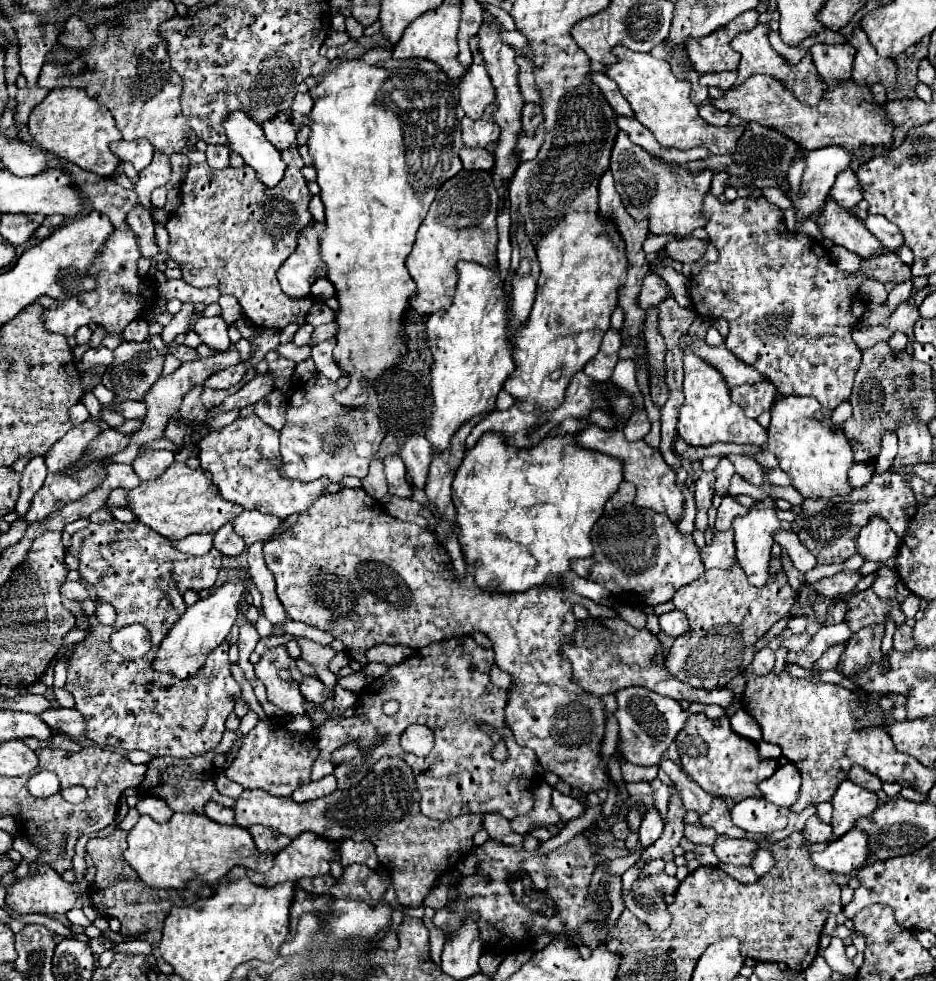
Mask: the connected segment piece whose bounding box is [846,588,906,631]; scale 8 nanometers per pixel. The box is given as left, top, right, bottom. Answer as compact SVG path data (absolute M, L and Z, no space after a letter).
M871 588L852 595L852 599L848 599L846 603L848 603L846 621L852 631L858 631L872 623L884 623L886 615L892 615L892 619L896 621L896 627L900 627L906 619L896 601L878 599Z

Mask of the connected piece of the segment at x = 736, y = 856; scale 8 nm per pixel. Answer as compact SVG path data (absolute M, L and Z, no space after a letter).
M718 835L712 849L714 849L714 855L722 863L750 865L750 857L758 849L758 845L754 841L748 841L748 839L730 839L730 837Z

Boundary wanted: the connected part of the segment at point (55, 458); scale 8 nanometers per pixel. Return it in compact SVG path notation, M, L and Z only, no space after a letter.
M102 413L96 419L88 419L76 427L72 427L60 441L56 441L56 445L52 445L52 449L46 453L46 467L48 471L58 471L64 469L66 465L70 465L72 461L80 459L82 453L86 451L86 447L102 433Z

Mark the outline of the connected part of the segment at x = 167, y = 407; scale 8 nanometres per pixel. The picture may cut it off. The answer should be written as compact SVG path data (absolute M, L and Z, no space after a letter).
M234 351L234 353L232 353L232 357L228 357L228 353L218 353L218 355L214 355L214 357L196 359L196 361L192 361L192 363L182 363L182 365L180 365L172 375L160 377L160 379L152 385L152 389L146 393L146 397L144 397L146 407L148 407L148 415L144 417L142 427L132 435L132 440L125 450L108 457L108 464L125 463L132 465L138 454L139 448L144 443L150 443L151 441L154 441L154 439L164 437L166 423L168 423L168 419L170 419L174 413L178 413L178 407L180 407L182 397L184 397L192 387L202 385L202 383L204 383L212 373L216 373L216 371L220 371L220 369L230 367L230 361L232 361L232 365L236 365L236 363L240 361L240 353L236 353L236 351Z

